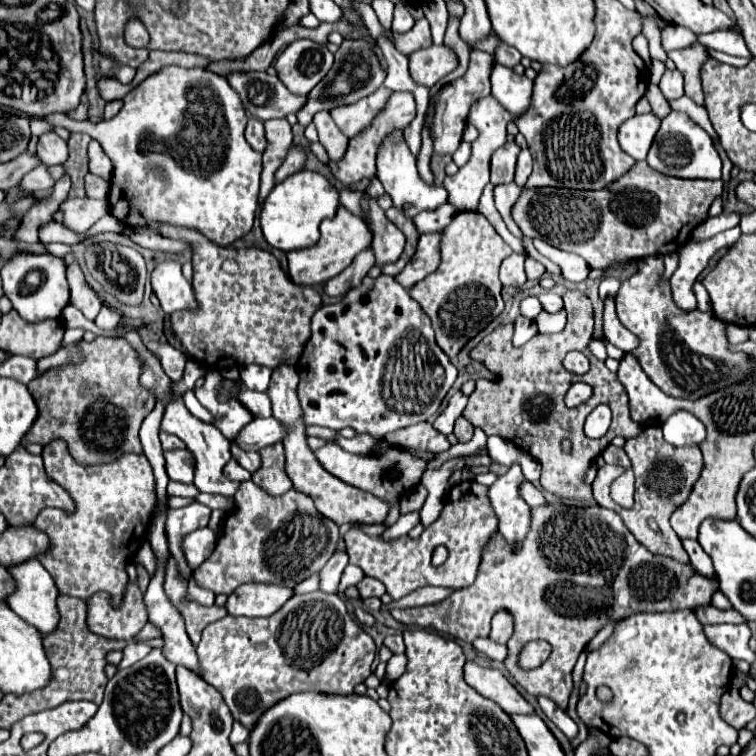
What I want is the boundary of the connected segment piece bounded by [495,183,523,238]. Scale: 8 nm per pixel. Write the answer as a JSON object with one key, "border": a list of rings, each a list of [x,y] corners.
{"border":[[[509,183],[509,185],[497,185],[495,187],[495,207],[497,211],[501,213],[503,221],[507,223],[507,228],[516,237],[523,237],[521,230],[517,227],[517,224],[512,219],[511,208],[515,205],[515,201],[519,199],[521,195],[521,187],[517,187],[515,183]]]}

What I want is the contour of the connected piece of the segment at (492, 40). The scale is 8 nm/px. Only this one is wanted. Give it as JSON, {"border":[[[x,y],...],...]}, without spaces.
{"border":[[[492,30],[491,35],[483,41],[477,41],[476,43],[470,44],[469,47],[473,50],[480,50],[488,52],[494,55],[497,46],[501,43],[501,39],[498,39],[495,32]]]}

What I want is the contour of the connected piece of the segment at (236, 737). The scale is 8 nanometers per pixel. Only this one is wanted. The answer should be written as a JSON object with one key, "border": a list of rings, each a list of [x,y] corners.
{"border":[[[233,721],[233,731],[231,731],[231,745],[237,745],[237,743],[243,743],[243,741],[247,741],[247,737],[249,737],[249,731],[247,731],[247,727],[241,727],[241,723]]]}

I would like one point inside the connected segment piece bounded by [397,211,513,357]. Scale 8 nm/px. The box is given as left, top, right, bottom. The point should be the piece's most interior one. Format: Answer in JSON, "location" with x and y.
{"location":[463,296]}

